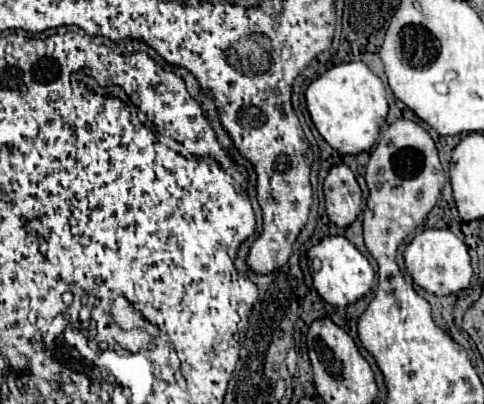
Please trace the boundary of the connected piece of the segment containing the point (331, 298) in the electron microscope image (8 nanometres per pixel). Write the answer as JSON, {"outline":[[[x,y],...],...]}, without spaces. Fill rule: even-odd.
{"outline":[[[336,235],[336,237],[322,239],[316,247],[312,247],[312,255],[322,261],[320,271],[314,271],[312,279],[314,279],[316,291],[320,293],[320,297],[326,303],[330,303],[334,307],[346,307],[370,293],[376,273],[374,273],[372,265],[368,263],[368,259],[346,237]]]}

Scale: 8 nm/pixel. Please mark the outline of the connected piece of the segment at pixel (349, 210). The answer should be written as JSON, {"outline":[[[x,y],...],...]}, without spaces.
{"outline":[[[334,165],[324,179],[326,213],[332,223],[346,229],[362,209],[362,189],[348,165]]]}

